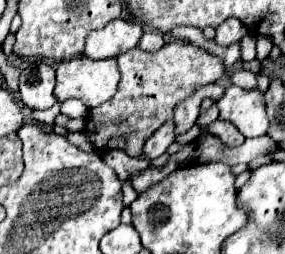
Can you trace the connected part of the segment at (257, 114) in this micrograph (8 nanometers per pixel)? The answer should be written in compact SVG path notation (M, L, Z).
M229 86L225 96L215 102L219 108L219 120L227 120L239 128L243 136L265 136L269 120L265 114L263 94L259 90L243 90Z

